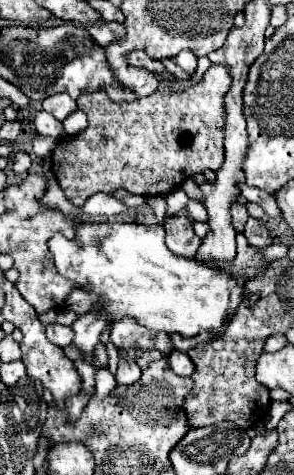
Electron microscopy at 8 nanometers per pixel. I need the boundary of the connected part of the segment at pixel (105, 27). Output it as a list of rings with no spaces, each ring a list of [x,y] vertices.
[[[105,21],[105,23],[91,25],[89,33],[103,47],[103,45],[109,45],[111,41],[117,41],[119,37],[123,37],[123,25],[119,25],[119,23],[107,23]]]

